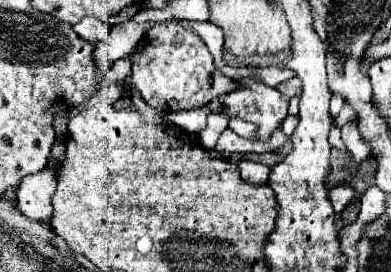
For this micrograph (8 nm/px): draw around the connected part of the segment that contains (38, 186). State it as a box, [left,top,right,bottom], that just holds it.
[16,169,56,223]

